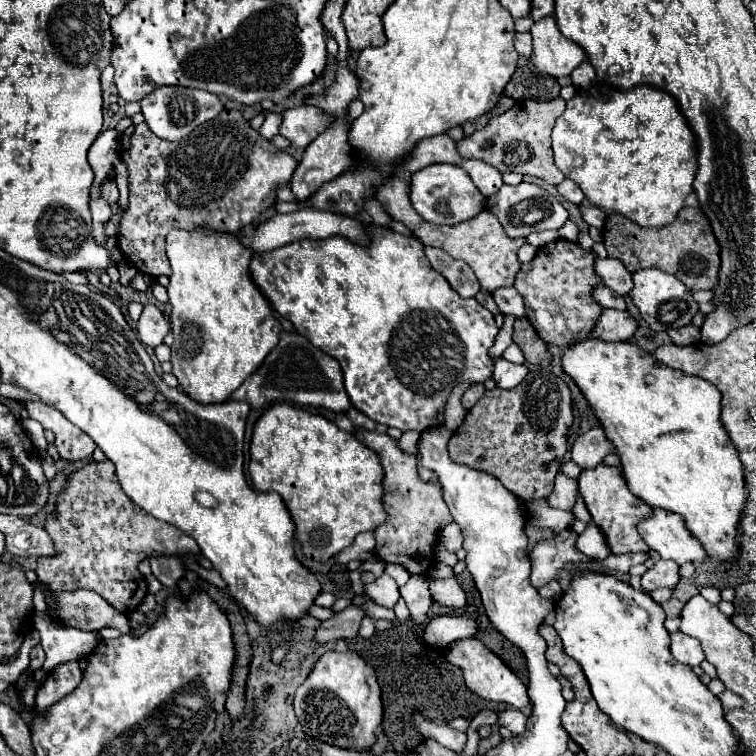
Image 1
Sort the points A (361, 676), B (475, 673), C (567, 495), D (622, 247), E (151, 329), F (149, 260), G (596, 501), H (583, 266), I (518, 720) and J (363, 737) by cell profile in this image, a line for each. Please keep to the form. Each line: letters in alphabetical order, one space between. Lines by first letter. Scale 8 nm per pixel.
A J
B
C
D
E
F
G
H
I

